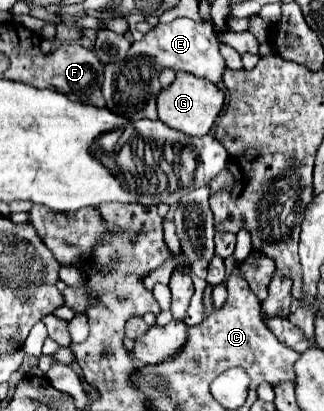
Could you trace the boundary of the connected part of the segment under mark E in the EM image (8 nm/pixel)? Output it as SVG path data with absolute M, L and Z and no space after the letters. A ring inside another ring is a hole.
M176 18L170 24L154 26L144 40L134 42L126 54L126 58L118 66L104 66L104 86L102 94L106 106L124 118L156 120L156 94L160 90L158 72L168 66L172 70L186 70L196 74L198 78L206 78L214 84L222 82L222 72L226 70L226 62L218 50L220 42L214 34L210 22L194 22L190 18Z

